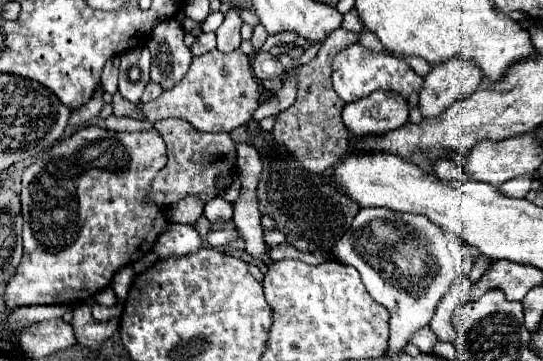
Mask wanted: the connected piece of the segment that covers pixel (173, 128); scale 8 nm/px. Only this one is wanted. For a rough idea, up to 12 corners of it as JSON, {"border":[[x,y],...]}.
{"border":[[160,120],[168,164],[152,198],[218,196],[216,180],[236,172],[230,134],[186,120]]}

